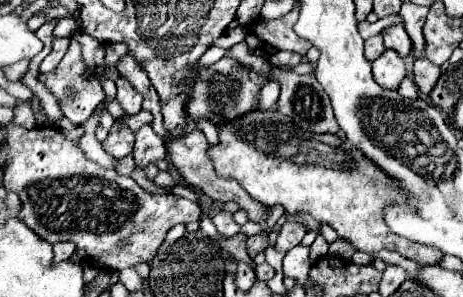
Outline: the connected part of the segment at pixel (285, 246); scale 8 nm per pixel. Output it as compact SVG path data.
M286 222L278 234L278 240L276 240L276 250L280 252L288 252L292 250L294 246L300 244L300 240L304 238L306 234L306 226L300 224L300 222Z

